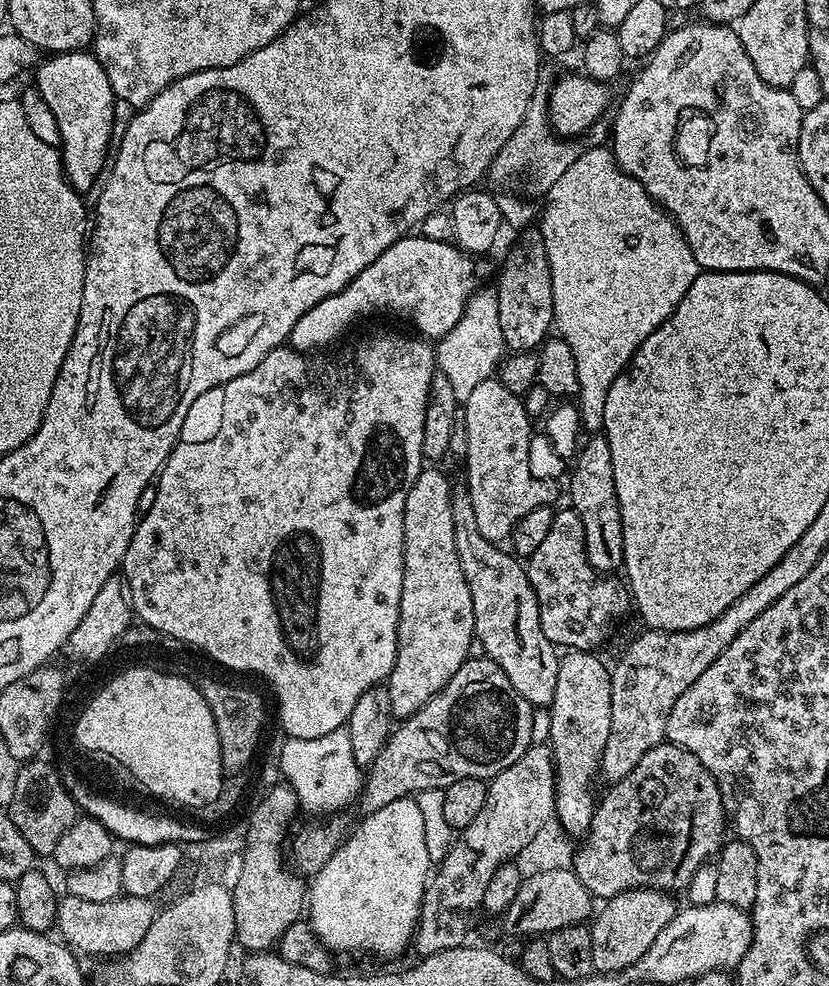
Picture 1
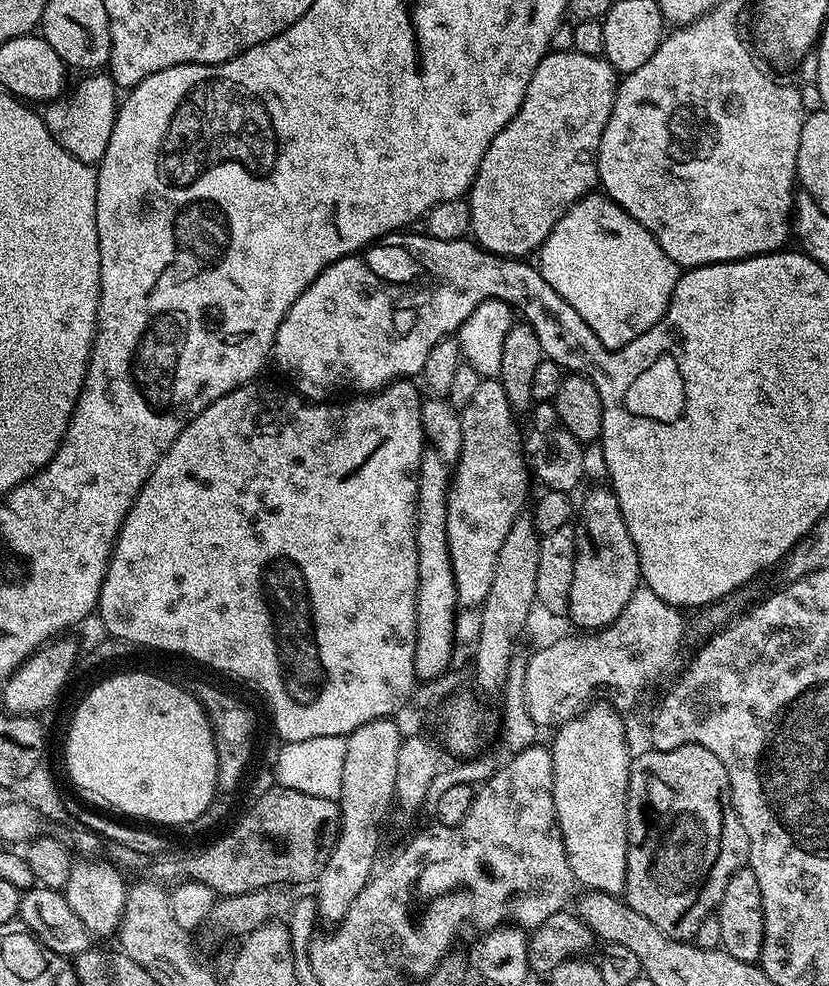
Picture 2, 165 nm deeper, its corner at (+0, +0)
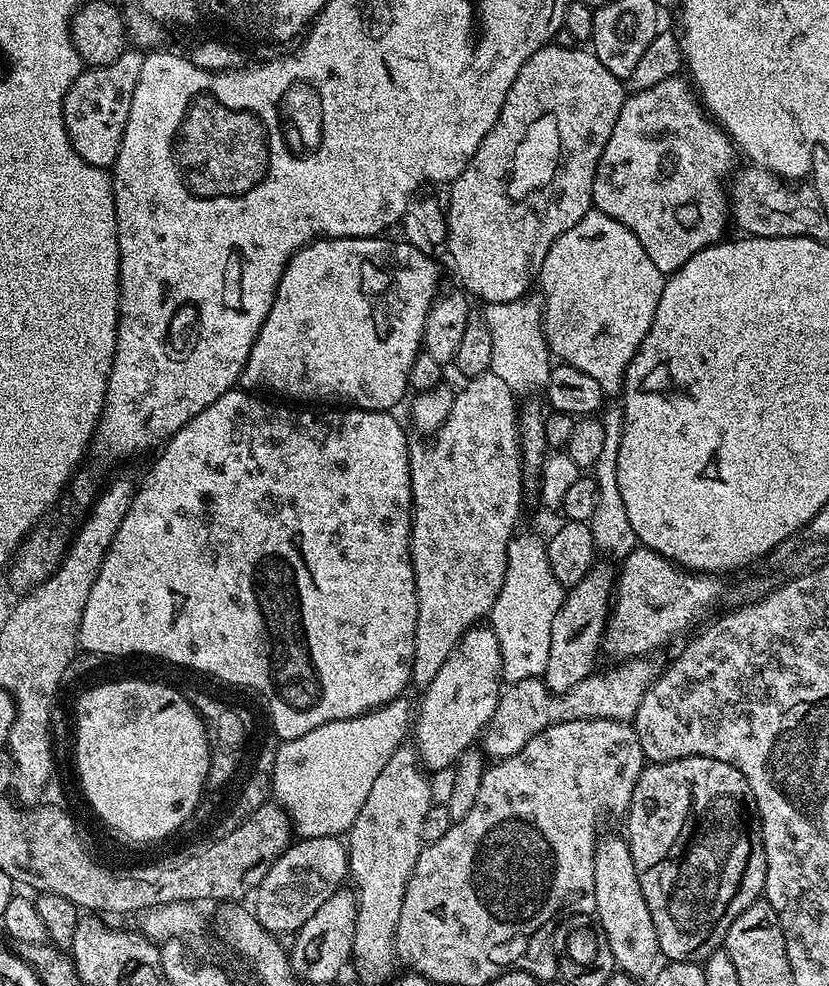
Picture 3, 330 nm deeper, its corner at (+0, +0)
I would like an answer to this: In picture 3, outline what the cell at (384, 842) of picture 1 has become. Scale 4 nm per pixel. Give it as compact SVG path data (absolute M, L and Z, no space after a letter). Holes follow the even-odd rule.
M477 626L471 628L462 639L460 645L452 651L450 658L442 662L442 670L423 689L420 700L420 717L414 720L414 747L419 760L429 773L451 769L456 759L461 756L468 747L475 745L481 739L484 727L490 722L494 714L494 706L498 706L502 691L502 650L499 649L498 638L490 626Z

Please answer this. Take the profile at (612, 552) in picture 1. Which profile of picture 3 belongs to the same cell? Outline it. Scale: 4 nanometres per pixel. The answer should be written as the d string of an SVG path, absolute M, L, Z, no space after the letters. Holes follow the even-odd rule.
M593 563L591 570L586 574L586 578L582 578L582 582L578 582L572 588L567 589L567 596L554 618L550 631L550 658L542 675L544 684L552 692L574 690L574 686L578 686L578 682L582 682L582 678L586 678L597 671L596 655L599 657L602 652L604 631L608 625L608 614L612 610L612 597L617 578L614 568L608 564L600 563Z

